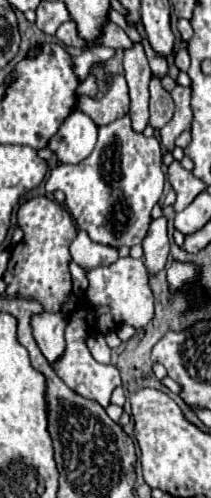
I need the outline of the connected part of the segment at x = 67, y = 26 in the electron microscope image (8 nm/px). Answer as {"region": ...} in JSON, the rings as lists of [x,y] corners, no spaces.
{"region":[[[74,20],[64,22],[64,24],[58,28],[56,38],[58,38],[60,42],[64,42],[66,46],[74,46],[74,48],[86,48],[86,42],[82,42],[82,38],[78,38],[78,28],[74,26]]]}

